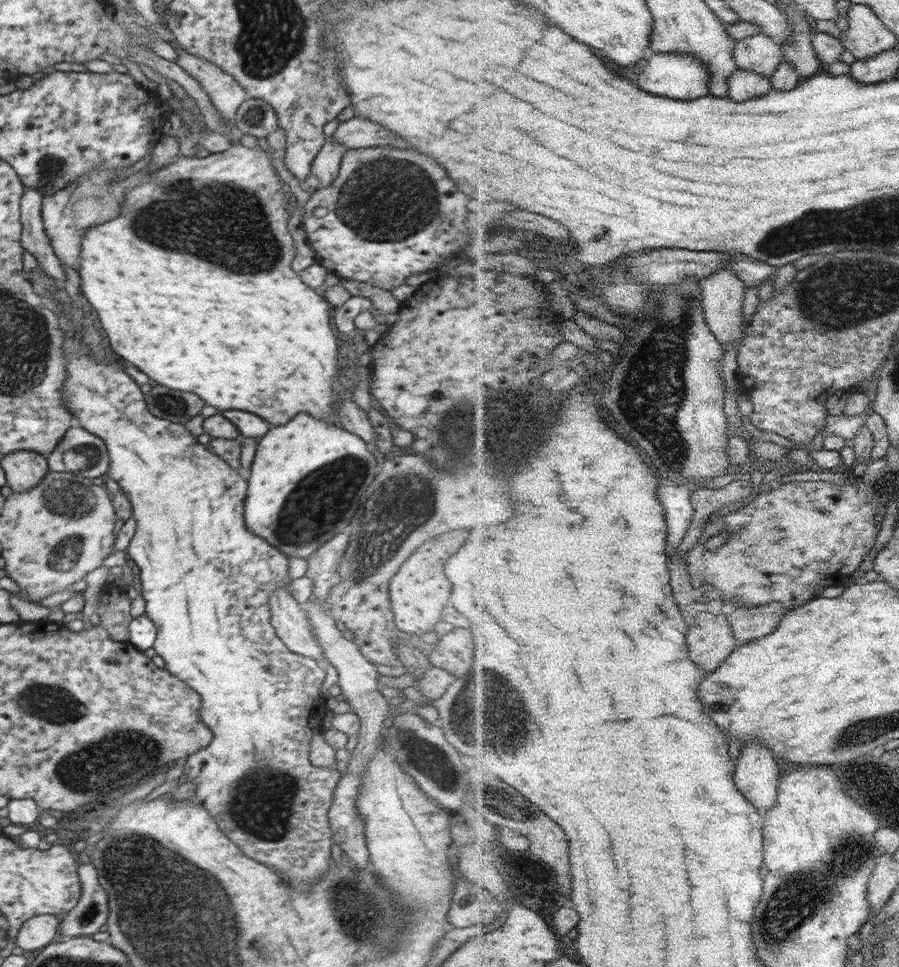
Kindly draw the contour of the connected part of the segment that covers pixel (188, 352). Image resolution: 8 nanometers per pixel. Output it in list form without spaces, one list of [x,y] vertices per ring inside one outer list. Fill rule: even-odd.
[[[234,145],[224,152],[204,153],[196,157],[180,155],[166,168],[156,172],[150,182],[130,190],[126,194],[123,210],[117,214],[118,218],[98,224],[94,228],[88,228],[82,236],[77,268],[79,277],[82,278],[80,294],[84,294],[90,306],[96,310],[112,350],[118,356],[122,356],[126,362],[136,366],[140,372],[144,372],[148,378],[156,380],[158,384],[180,392],[194,392],[204,400],[205,404],[214,406],[219,411],[238,408],[238,410],[254,412],[270,424],[286,424],[298,412],[308,412],[318,420],[328,420],[336,424],[336,416],[334,416],[336,394],[332,390],[332,378],[336,376],[338,336],[330,326],[329,303],[318,295],[314,288],[304,283],[299,273],[292,270],[291,262],[294,260],[296,249],[287,228],[288,219],[284,217],[290,211],[290,207],[286,207],[284,182],[280,180],[270,161],[274,157],[273,154],[271,156],[274,150],[270,147],[269,149],[270,153],[260,146],[249,148]]]

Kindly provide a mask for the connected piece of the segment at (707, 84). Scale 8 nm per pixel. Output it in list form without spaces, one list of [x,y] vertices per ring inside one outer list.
[[[657,53],[648,61],[640,78],[642,88],[648,92],[678,100],[696,100],[711,94],[713,76],[710,67],[700,57],[690,53]]]

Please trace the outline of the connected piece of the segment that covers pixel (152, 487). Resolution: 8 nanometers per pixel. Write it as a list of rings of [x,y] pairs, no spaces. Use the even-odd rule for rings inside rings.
[[[58,313],[58,315],[60,315],[61,331],[65,334],[63,356],[65,356],[66,378],[62,399],[65,399],[65,406],[75,416],[76,425],[94,433],[98,438],[102,438],[109,456],[108,476],[118,482],[119,488],[124,490],[129,498],[133,510],[132,518],[136,521],[136,529],[126,551],[128,558],[131,558],[140,568],[142,584],[140,596],[145,600],[145,615],[157,628],[153,648],[156,650],[156,655],[164,659],[164,663],[166,663],[164,669],[192,687],[201,696],[199,715],[203,723],[213,732],[211,743],[205,749],[187,756],[183,772],[187,774],[187,781],[196,785],[195,796],[191,800],[194,804],[205,808],[213,816],[218,828],[222,832],[226,832],[226,836],[230,840],[234,840],[242,848],[242,852],[246,852],[246,856],[274,868],[282,878],[294,882],[298,888],[308,888],[308,884],[312,884],[318,876],[322,876],[328,870],[328,864],[332,860],[330,848],[332,848],[335,839],[328,813],[340,773],[334,768],[314,766],[309,759],[309,748],[314,732],[312,732],[312,724],[308,724],[308,718],[312,714],[314,704],[320,700],[320,686],[325,680],[324,667],[314,659],[308,659],[306,656],[295,655],[294,652],[291,652],[278,638],[275,628],[269,622],[270,609],[269,604],[267,604],[269,596],[278,587],[288,586],[291,582],[288,576],[288,556],[274,548],[274,545],[268,544],[262,537],[256,536],[254,533],[250,534],[251,530],[245,525],[243,514],[247,478],[218,455],[206,450],[197,441],[197,437],[192,435],[184,425],[168,422],[168,419],[164,420],[154,416],[149,411],[145,394],[140,391],[138,384],[118,364],[106,364],[106,362],[100,362],[100,359],[91,355],[81,341],[79,328],[62,314]]]

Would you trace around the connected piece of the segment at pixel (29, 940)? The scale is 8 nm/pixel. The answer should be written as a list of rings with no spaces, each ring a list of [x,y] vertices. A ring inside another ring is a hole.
[[[38,915],[29,918],[18,931],[15,943],[24,951],[43,949],[52,943],[56,936],[60,917],[57,915]]]

